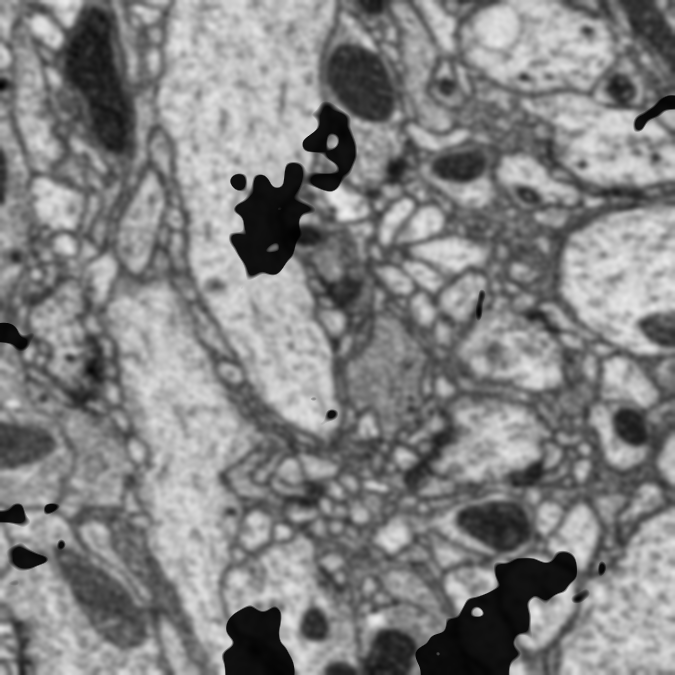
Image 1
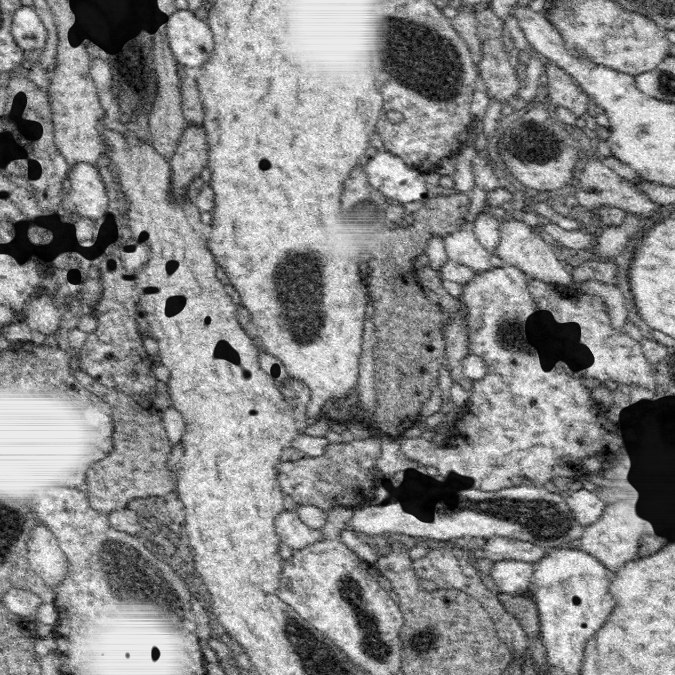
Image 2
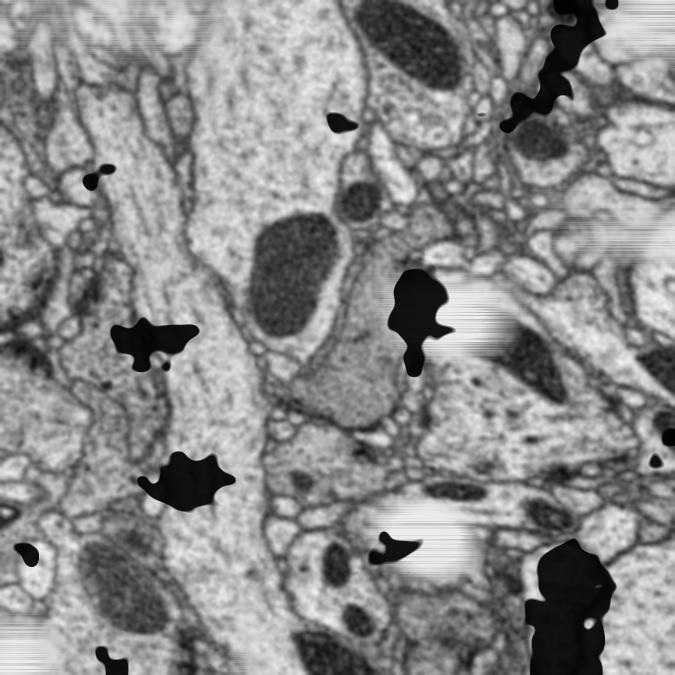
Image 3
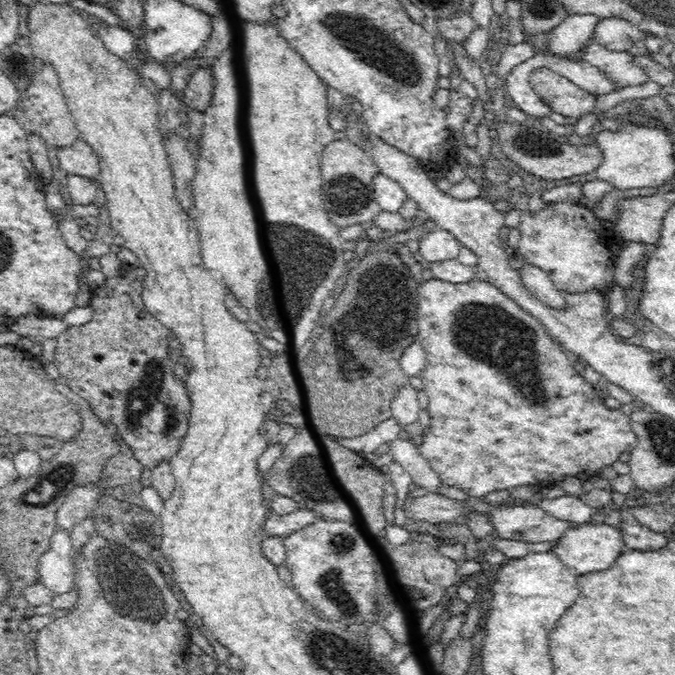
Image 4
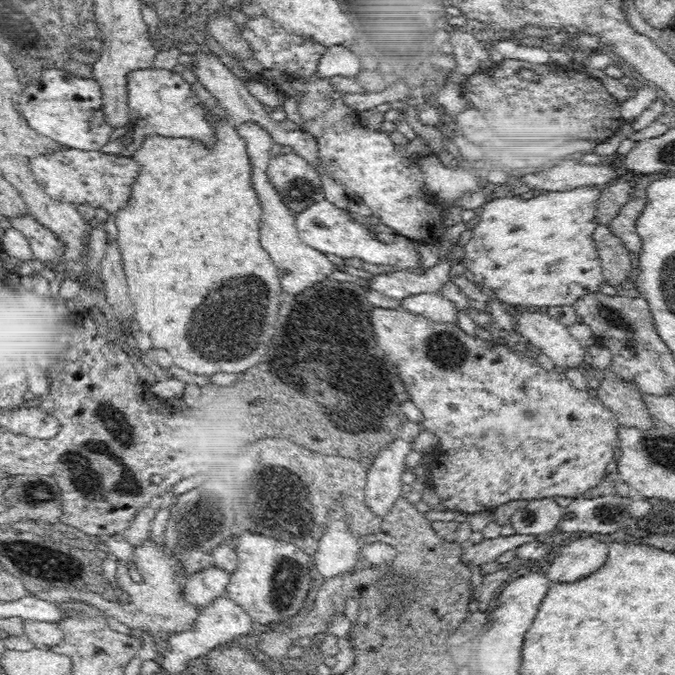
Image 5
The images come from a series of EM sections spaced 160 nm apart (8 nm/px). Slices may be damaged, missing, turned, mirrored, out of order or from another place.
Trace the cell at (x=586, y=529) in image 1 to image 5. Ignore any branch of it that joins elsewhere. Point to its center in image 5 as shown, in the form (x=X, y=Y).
(x=581, y=557)

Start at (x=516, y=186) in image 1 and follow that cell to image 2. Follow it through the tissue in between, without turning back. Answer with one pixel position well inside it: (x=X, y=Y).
(x=597, y=186)

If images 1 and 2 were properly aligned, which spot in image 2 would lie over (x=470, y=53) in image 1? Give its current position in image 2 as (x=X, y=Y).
(x=547, y=37)

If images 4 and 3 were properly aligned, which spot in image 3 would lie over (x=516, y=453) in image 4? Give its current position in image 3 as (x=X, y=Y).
(x=522, y=443)

